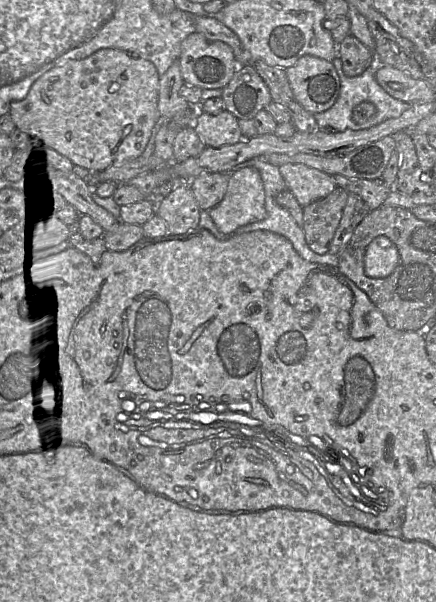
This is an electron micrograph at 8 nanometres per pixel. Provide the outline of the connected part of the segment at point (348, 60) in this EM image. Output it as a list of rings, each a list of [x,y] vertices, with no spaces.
[[[351,34],[337,46],[337,55],[342,61],[345,74],[348,76],[362,74],[373,60],[373,52]]]

